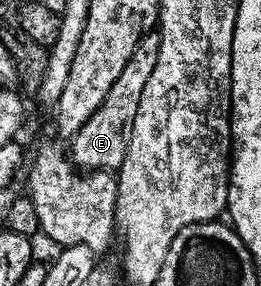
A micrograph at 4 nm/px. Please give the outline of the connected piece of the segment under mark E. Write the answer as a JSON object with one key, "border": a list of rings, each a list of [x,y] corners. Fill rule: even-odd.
{"border":[[[157,32],[141,37],[135,52],[131,52],[131,60],[127,60],[127,65],[123,67],[123,72],[119,72],[115,84],[111,84],[107,96],[103,96],[103,104],[99,104],[99,108],[91,112],[91,120],[87,120],[87,124],[83,124],[83,128],[79,128],[79,132],[73,135],[71,161],[74,167],[85,172],[116,172],[121,169],[123,156],[127,156],[127,144],[131,140],[131,128],[135,124],[135,112],[139,112],[139,99],[143,96],[143,88],[147,85],[152,70],[155,69],[155,60],[159,60],[160,39],[160,33]]]}

